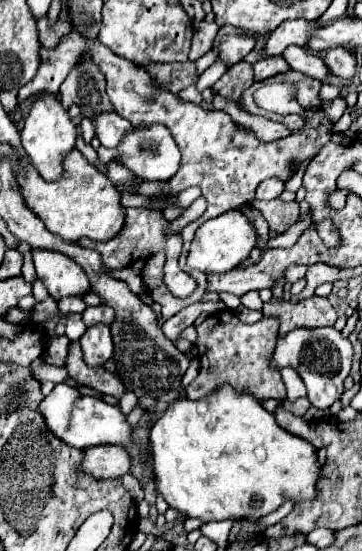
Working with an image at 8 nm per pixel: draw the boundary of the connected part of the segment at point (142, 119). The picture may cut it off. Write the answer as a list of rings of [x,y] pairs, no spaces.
[[[69,34],[67,38],[61,40],[61,44],[55,50],[45,50],[41,48],[41,64],[39,70],[35,74],[33,80],[29,80],[21,90],[19,90],[19,102],[37,96],[37,94],[51,94],[57,96],[59,94],[59,86],[63,84],[63,80],[67,78],[67,74],[79,64],[79,58],[83,58],[83,54],[91,54],[91,60],[99,66],[101,74],[105,76],[107,82],[107,96],[115,106],[115,112],[119,116],[123,116],[125,120],[129,120],[133,126],[151,126],[151,124],[163,124],[171,130],[175,142],[179,142],[179,150],[183,154],[181,160],[181,168],[179,172],[167,182],[165,186],[165,196],[169,194],[179,194],[181,190],[189,188],[189,186],[199,186],[203,190],[203,196],[207,200],[207,212],[197,218],[195,222],[187,224],[181,236],[183,240],[183,252],[179,258],[181,268],[189,276],[193,276],[197,280],[197,290],[189,296],[189,298],[177,298],[173,296],[163,280],[163,268],[166,256],[163,252],[154,254],[147,260],[145,270],[141,274],[147,290],[151,292],[153,300],[157,304],[161,304],[161,314],[163,318],[171,318],[173,314],[177,314],[179,310],[187,308],[193,302],[199,302],[205,294],[205,274],[197,272],[197,270],[189,270],[185,266],[187,254],[197,228],[207,222],[209,218],[219,216],[221,212],[239,208],[241,204],[247,204],[249,200],[253,200],[255,196],[255,188],[259,182],[267,180],[267,178],[279,178],[283,182],[287,182],[293,174],[295,168],[299,168],[299,160],[297,162],[277,162],[275,158],[275,148],[277,142],[263,142],[255,136],[255,132],[251,128],[243,128],[239,124],[235,124],[231,120],[229,114],[225,112],[217,112],[217,110],[205,110],[199,104],[193,102],[185,102],[179,96],[171,94],[169,90],[159,90],[159,86],[155,86],[155,82],[151,82],[151,76],[147,74],[147,70],[135,66],[133,62],[119,58],[115,52],[107,50],[107,46],[103,46],[99,40],[89,40],[83,34]]]

